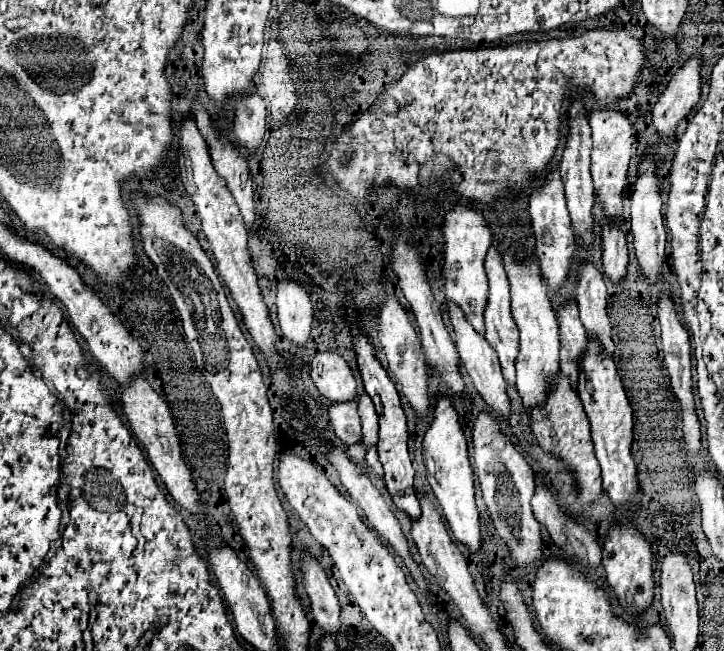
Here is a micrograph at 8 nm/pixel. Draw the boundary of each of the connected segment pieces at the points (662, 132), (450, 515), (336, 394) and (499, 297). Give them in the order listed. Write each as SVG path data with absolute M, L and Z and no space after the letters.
M690 58L670 80L668 88L652 108L652 128L662 140L676 136L678 126L686 120L700 100L700 62Z
M438 400L434 420L424 434L424 464L426 464L426 478L438 498L444 518L450 524L450 530L458 542L468 546L472 554L480 552L482 548L482 532L480 532L480 514L474 502L474 472L468 460L468 442L464 430L458 422L458 414L450 400Z
M316 354L310 364L310 378L332 402L356 402L358 390L348 362L338 354Z
M496 248L488 250L488 256L486 256L486 274L488 274L488 284L490 284L488 306L486 306L486 312L484 312L486 340L496 350L496 354L500 358L504 380L508 384L516 384L514 382L514 378L516 378L514 366L516 366L516 358L518 358L518 326L516 326L516 322L512 318L512 310L510 310L510 286L508 286L508 278L506 278L506 272L504 272L504 266L502 266L502 260L500 260Z

